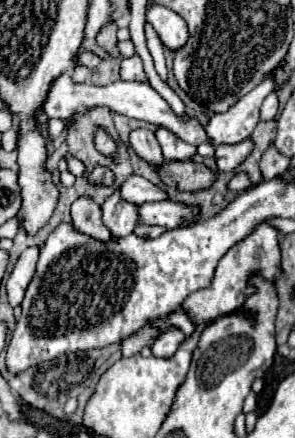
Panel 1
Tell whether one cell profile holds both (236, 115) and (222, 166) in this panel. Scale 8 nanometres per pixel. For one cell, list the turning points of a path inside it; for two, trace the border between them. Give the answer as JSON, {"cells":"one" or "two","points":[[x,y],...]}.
{"cells":"two","points":[[216,149],[221,144],[240,144],[241,142],[243,142],[243,140],[249,139]]}

